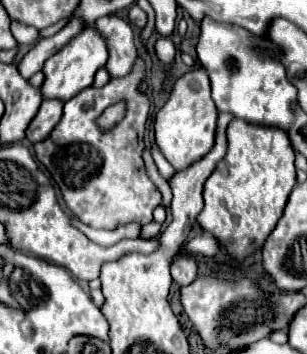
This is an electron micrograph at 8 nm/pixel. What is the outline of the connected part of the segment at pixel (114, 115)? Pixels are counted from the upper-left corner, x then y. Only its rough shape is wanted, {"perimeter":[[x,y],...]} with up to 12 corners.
{"perimeter":[[119,101],[97,119],[99,131],[111,131],[127,111]]}

